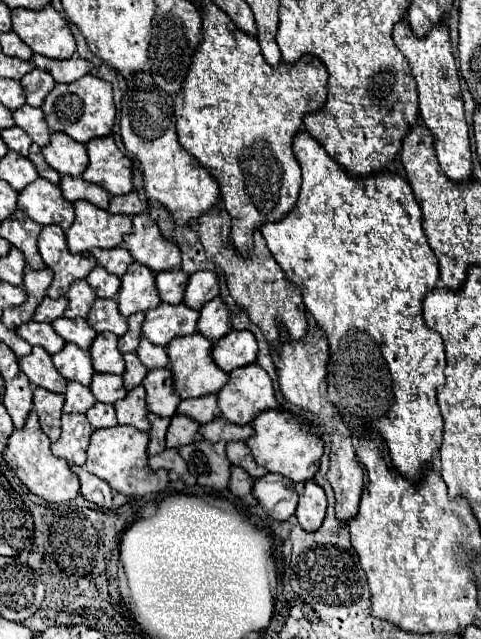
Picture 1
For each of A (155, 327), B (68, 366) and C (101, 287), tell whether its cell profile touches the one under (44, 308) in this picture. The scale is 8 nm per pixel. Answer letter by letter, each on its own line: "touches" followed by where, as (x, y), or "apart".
A: apart
B: apart
C: apart

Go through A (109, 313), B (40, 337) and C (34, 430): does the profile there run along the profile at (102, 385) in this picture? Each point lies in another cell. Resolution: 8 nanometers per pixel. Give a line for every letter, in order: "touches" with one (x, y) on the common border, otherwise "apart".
A: apart
B: apart
C: apart

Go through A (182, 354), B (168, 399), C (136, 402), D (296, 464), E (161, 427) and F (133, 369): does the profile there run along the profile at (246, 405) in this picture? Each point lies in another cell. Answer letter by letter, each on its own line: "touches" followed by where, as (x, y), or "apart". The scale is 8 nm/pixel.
A: touches (223, 385)
B: apart
C: apart
D: touches (263, 410)
E: apart
F: apart

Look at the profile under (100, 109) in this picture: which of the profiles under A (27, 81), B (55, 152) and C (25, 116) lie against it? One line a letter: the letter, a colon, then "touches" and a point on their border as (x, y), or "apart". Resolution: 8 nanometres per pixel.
A: touches (48, 93)
B: touches (69, 136)
C: touches (45, 119)

